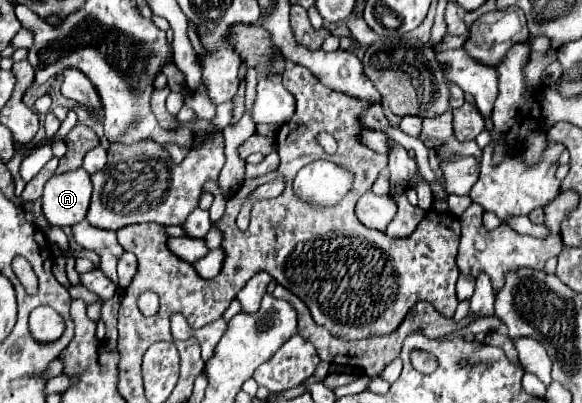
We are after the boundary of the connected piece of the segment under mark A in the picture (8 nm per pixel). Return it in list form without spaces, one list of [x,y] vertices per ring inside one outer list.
[[[82,168],[54,174],[44,186],[42,214],[52,226],[74,226],[86,218],[90,194],[90,174]]]

